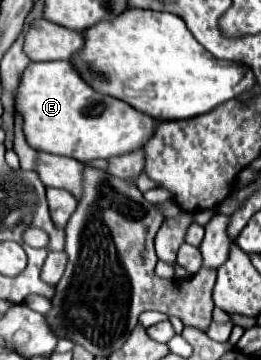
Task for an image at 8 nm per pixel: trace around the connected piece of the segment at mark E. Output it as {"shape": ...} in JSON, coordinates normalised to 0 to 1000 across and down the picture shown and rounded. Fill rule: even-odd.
{"shape":[[[123,172],[84,206],[61,294],[92,322],[100,389],[130,417],[261,433],[299,450],[536,417],[598,367],[582,322],[352,250],[276,172]]]}

